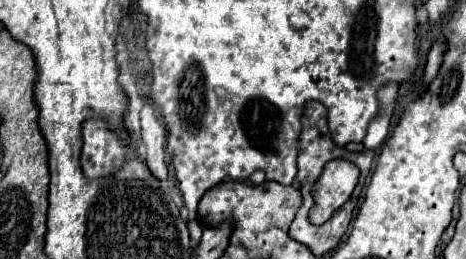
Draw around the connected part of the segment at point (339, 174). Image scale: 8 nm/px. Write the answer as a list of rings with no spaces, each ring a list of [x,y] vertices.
[[[332,159],[326,163],[322,175],[312,187],[314,207],[310,209],[310,223],[322,225],[330,219],[330,215],[350,199],[359,175],[358,167],[346,159]]]

